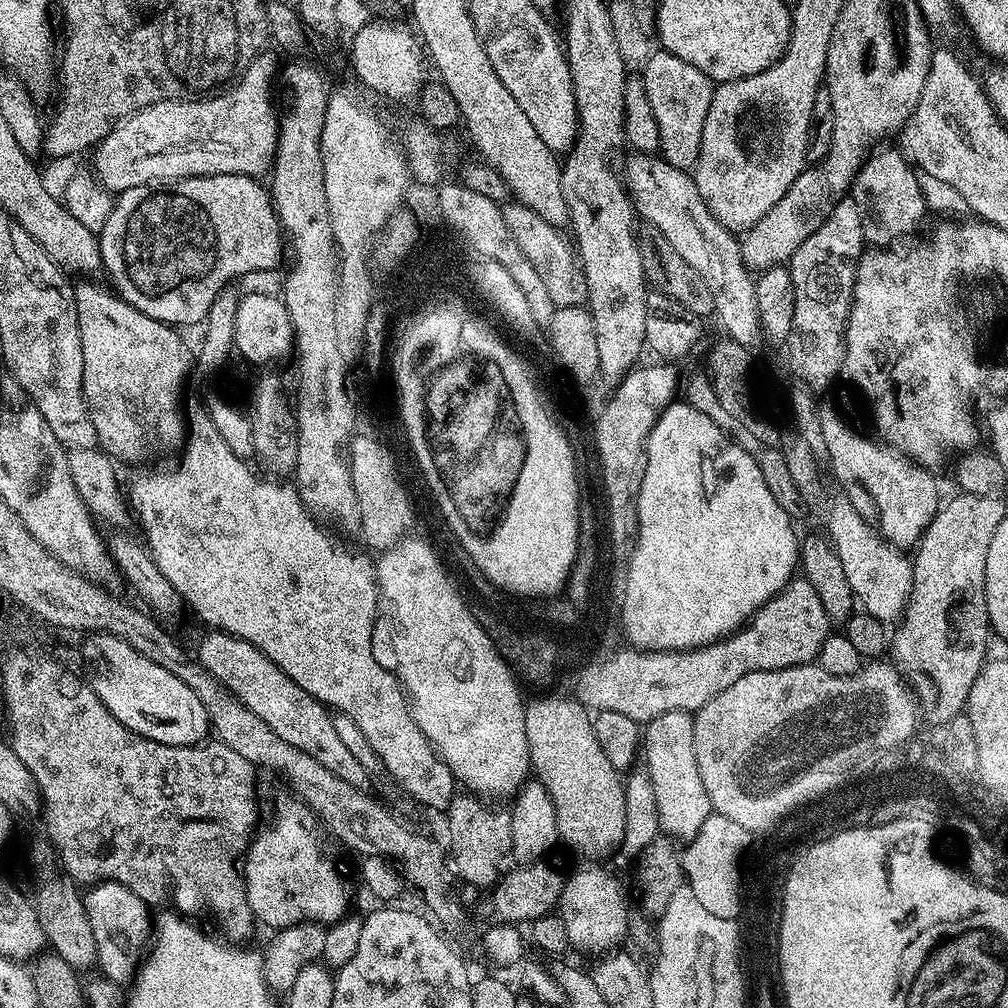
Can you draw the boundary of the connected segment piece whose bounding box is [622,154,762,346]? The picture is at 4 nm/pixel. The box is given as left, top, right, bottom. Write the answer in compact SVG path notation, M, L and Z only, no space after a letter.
M632 154L629 157L622 164L622 179L637 217L653 224L655 231L666 238L666 242L670 242L670 246L674 246L674 250L678 250L678 254L694 266L698 278L706 282L714 298L715 319L720 319L721 326L728 331L725 332L727 339L752 346L762 336L760 310L755 296L756 280L740 257L737 237L710 214L685 169L670 166L656 154Z

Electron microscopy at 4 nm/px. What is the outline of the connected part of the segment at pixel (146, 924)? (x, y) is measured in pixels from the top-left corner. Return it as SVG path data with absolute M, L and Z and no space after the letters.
M102 880L99 884L91 885L83 893L82 899L86 906L86 918L90 918L90 930L94 933L99 971L107 980L121 986L127 985L136 975L142 949L149 943L154 928L153 917L148 917L149 905L116 880Z

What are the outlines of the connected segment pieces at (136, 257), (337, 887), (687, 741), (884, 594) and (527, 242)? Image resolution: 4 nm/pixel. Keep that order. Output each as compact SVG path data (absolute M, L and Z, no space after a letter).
M214 174L186 177L163 186L140 185L119 193L104 228L98 232L100 262L112 279L116 296L160 323L199 325L214 298L228 288L231 280L239 281L251 271L279 269L286 245L272 210L269 189L259 183L259 179L251 176Z
M287 794L276 800L272 808L272 821L253 835L248 851L242 857L242 875L244 887L248 889L248 905L253 917L260 920L271 930L289 928L295 924L305 922L319 922L325 926L336 923L349 915L348 888L340 877L334 861L328 857L324 849L324 840L320 837L322 832L318 817L299 795Z
M663 712L658 714L658 718L647 721L642 732L642 760L644 756L648 763L644 764L653 784L659 831L681 842L696 836L702 822L713 815L710 794L706 794L706 786L702 786L702 774L698 774L693 719L693 713L690 712Z
M836 496L826 510L826 534L842 562L853 596L863 611L885 624L893 623L903 615L908 604L912 589L911 561L865 522L847 496Z
M508 202L503 205L502 213L504 222L512 240L518 242L522 254L530 260L530 266L538 272L538 278L542 278L543 285L550 293L550 302L553 309L566 307L581 307L587 301L588 287L584 277L584 269L581 268L577 253L573 245L563 240L561 229L555 228L550 222L532 210L525 204Z

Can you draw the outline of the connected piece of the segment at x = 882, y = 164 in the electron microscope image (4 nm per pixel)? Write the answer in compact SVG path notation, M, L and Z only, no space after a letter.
M888 148L885 152L873 151L867 157L850 189L850 196L862 206L870 220L872 215L872 220L880 227L882 235L904 236L923 222L926 205L917 169L903 151L893 148Z

